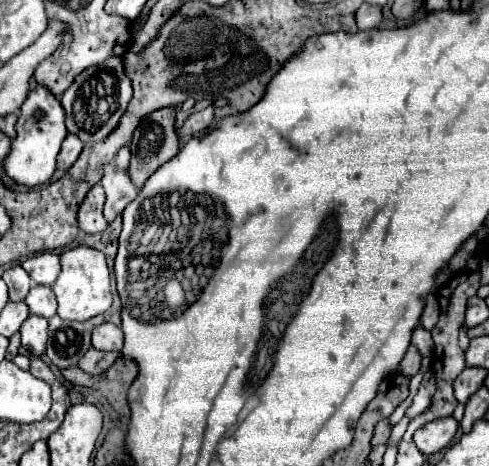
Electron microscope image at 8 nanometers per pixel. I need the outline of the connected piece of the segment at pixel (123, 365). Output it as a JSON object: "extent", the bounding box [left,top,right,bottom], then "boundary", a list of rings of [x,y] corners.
{"extent":[63,357,137,415],"boundary":[[[119,357],[101,375],[89,375],[89,373],[81,371],[79,367],[67,367],[67,369],[63,369],[63,377],[77,385],[97,387],[109,399],[111,407],[117,409],[119,415],[129,415],[127,389],[133,383],[133,379],[137,377],[137,365],[129,357]]]}

